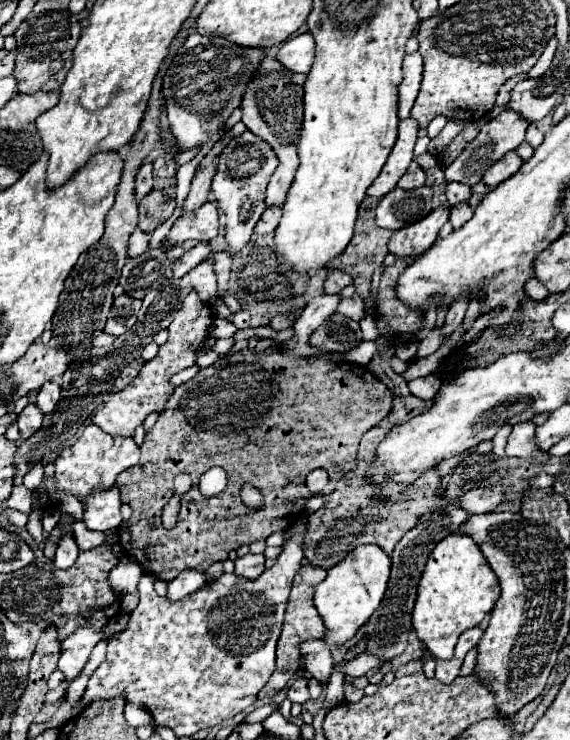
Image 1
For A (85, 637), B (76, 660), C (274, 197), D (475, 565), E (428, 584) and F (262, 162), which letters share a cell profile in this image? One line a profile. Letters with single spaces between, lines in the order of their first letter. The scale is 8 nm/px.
A B
C
D E
F

